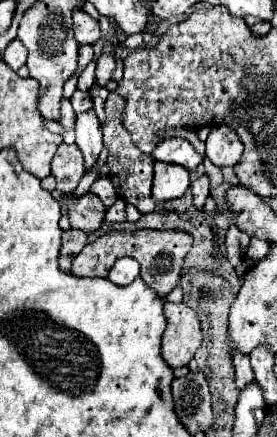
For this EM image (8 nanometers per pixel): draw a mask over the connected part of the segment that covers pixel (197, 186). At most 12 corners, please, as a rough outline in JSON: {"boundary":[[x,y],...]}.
{"boundary":[[200,176],[190,184],[194,206],[204,208],[208,198],[208,176]]}

